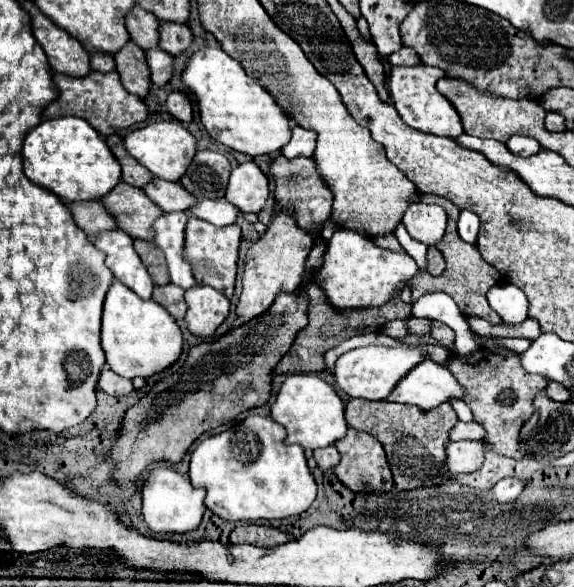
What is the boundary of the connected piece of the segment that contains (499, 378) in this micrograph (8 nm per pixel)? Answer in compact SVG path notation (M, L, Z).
M484 348L474 352L474 356L450 356L444 364L458 384L464 388L464 402L470 406L474 420L486 430L484 444L488 444L496 454L504 454L510 458L522 458L518 452L518 432L522 424L532 416L532 400L534 396L546 388L548 380L538 374L528 374L516 356L500 356L492 354Z

